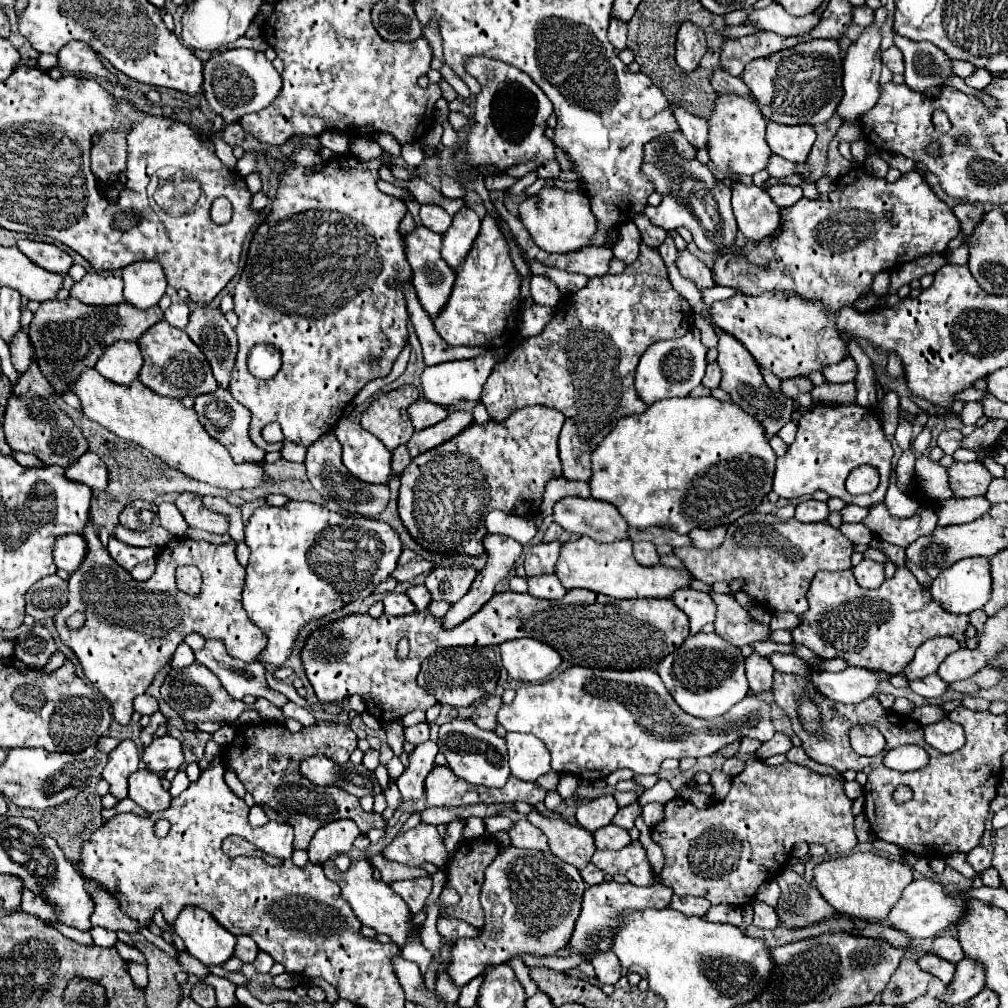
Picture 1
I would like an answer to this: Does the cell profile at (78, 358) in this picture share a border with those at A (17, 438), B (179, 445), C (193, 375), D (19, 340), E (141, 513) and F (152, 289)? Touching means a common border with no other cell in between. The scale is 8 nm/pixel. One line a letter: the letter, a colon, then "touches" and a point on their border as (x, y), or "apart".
A: touches (45, 376)
B: touches (78, 375)
C: touches (149, 328)
D: touches (31, 344)
E: apart
F: touches (138, 307)

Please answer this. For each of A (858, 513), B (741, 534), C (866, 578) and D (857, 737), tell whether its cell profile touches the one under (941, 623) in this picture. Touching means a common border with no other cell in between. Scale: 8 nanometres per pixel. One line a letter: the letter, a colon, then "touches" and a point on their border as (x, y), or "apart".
A: apart
B: touches (811, 580)
C: touches (861, 585)
D: apart

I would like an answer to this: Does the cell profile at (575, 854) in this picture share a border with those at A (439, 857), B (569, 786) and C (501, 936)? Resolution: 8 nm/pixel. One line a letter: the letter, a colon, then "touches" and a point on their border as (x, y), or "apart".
A: apart
B: apart
C: touches (563, 860)

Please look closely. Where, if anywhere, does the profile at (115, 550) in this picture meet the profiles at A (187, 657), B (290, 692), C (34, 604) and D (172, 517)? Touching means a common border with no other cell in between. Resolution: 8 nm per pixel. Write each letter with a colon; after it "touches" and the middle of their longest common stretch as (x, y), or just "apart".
A: apart
B: apart
C: apart
D: apart

